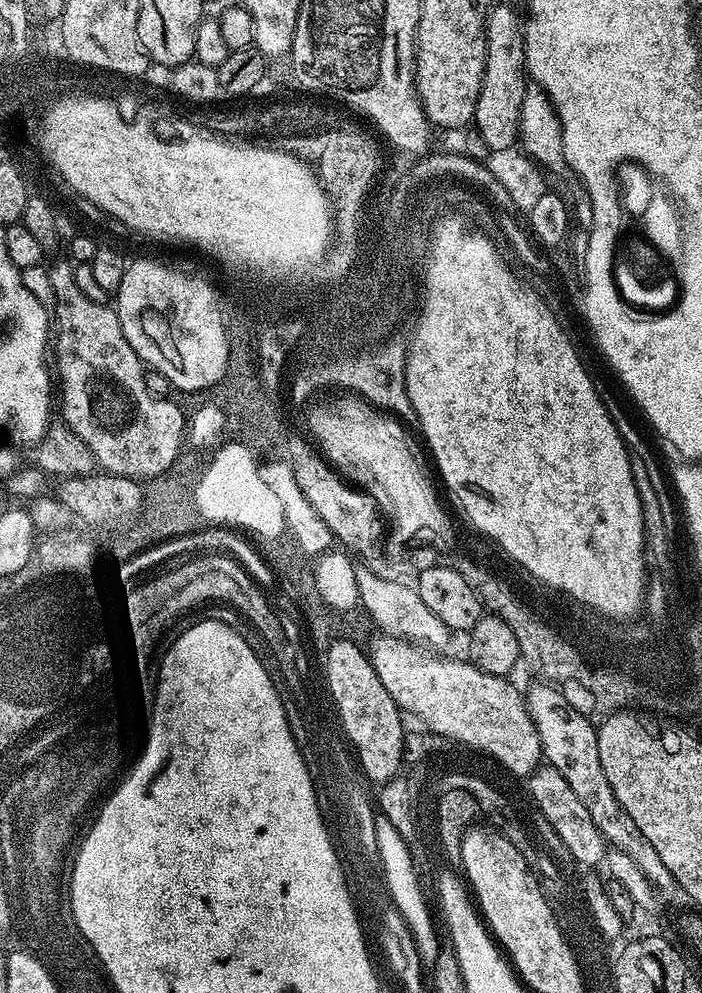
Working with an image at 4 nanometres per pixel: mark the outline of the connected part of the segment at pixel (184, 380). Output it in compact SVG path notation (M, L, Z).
M136 260L127 265L122 278L122 286L118 286L118 290L114 294L114 307L118 318L122 322L122 334L126 334L126 338L130 342L130 346L134 346L134 350L144 361L145 365L153 372L161 372L170 382L173 389L181 388L184 392L200 392L203 388L212 390L223 378L224 371L227 368L228 358L228 342L227 330L224 329L224 322L221 313L221 305L218 303L217 289L204 278L195 278L192 282L186 282L181 277L175 267L167 268L164 264L155 264L152 260Z

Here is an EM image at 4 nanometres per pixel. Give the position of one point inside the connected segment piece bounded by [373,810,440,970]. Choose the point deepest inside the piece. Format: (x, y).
(400, 874)

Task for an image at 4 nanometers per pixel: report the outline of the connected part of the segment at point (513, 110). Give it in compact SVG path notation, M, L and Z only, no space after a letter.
M496 6L485 13L484 33L487 36L486 66L483 67L473 125L478 128L489 149L506 149L517 137L520 104L526 91L523 29L520 18L510 7Z

